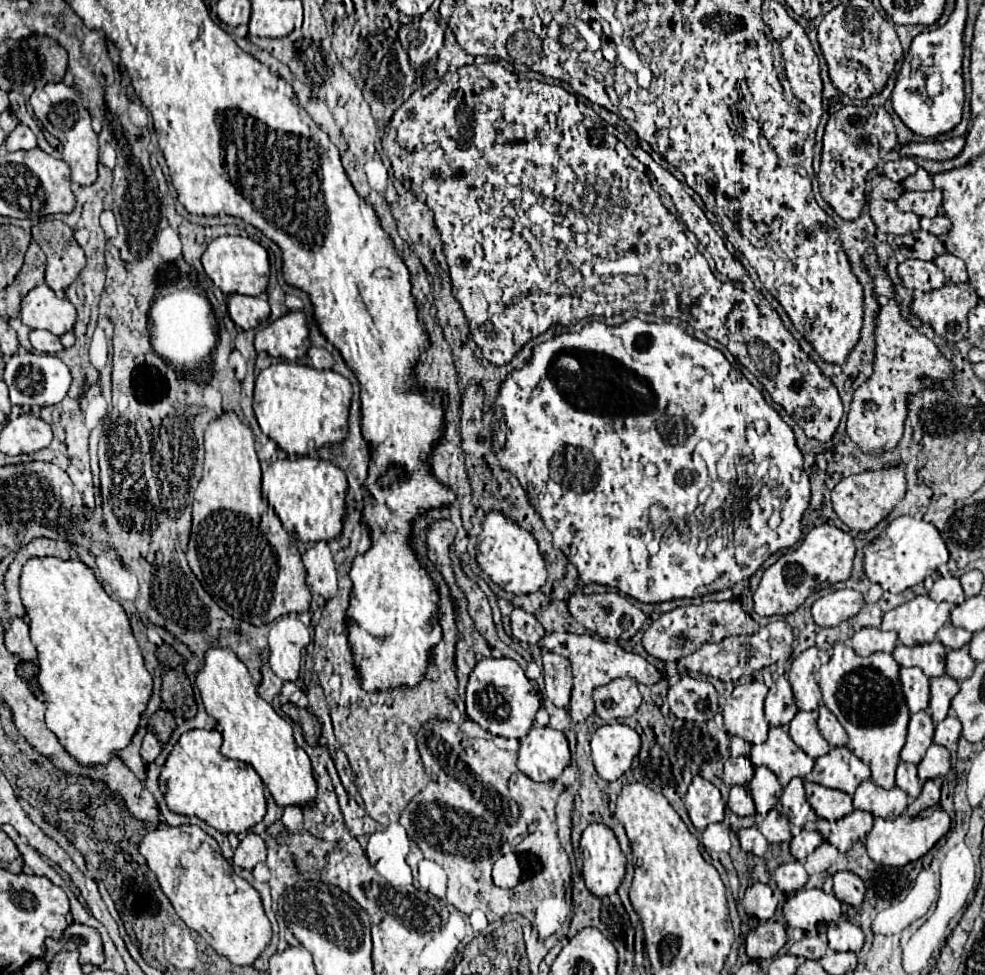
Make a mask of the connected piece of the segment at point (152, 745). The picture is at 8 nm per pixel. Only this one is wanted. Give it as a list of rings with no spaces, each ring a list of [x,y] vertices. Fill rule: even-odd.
[[[148,731],[148,733],[144,735],[142,747],[140,747],[140,755],[142,755],[142,759],[144,759],[146,763],[154,761],[154,759],[160,755],[160,743],[158,743],[158,739],[156,739],[154,733]]]

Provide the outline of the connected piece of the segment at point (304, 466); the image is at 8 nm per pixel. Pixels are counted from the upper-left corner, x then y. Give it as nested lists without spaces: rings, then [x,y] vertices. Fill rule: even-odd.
[[[310,457],[278,459],[262,475],[264,497],[274,507],[284,529],[290,535],[294,535],[296,531],[300,541],[330,541],[334,539],[334,535],[342,535],[342,515],[346,515],[346,491],[348,491],[346,473],[334,463],[324,461],[324,459],[310,459]]]

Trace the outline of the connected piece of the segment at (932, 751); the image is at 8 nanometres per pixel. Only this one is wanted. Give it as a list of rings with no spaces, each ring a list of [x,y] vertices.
[[[932,743],[926,757],[918,763],[918,777],[920,781],[928,781],[928,779],[944,779],[946,773],[950,771],[950,751],[942,745]]]

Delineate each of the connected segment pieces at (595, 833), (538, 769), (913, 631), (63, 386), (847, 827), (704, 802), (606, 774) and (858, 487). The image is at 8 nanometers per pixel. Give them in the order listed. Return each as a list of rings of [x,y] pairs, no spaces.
[[[590,823],[580,841],[584,861],[584,881],[592,895],[604,897],[616,893],[624,879],[626,857],[618,845],[614,831],[604,823]]]
[[[532,727],[530,733],[524,739],[520,739],[518,769],[532,781],[554,781],[568,767],[568,763],[570,763],[570,749],[564,733],[554,731],[550,727]]]
[[[918,595],[912,601],[898,605],[884,613],[882,631],[896,631],[900,643],[912,647],[914,643],[930,643],[936,631],[950,619],[950,605],[936,603],[928,595]]]
[[[22,347],[12,357],[6,357],[6,369],[2,379],[10,389],[12,405],[28,405],[30,409],[60,403],[66,397],[66,391],[70,389],[72,383],[70,369],[66,367],[66,363],[62,363],[62,359],[58,359],[58,355],[30,353]]]
[[[852,811],[850,815],[829,822],[818,819],[817,830],[830,845],[834,845],[840,853],[846,853],[856,841],[860,841],[872,829],[874,817],[868,811]]]
[[[696,775],[686,793],[686,809],[696,829],[706,829],[710,823],[724,819],[724,801],[720,797],[720,789]]]
[[[622,723],[604,725],[592,735],[592,759],[604,781],[616,781],[640,751],[640,735]]]
[[[890,467],[882,471],[866,471],[858,475],[850,475],[844,481],[840,481],[832,491],[832,505],[836,515],[854,531],[870,531],[874,529],[882,519],[888,517],[888,513],[896,507],[900,499],[904,499],[906,493],[906,479],[904,471],[900,467]]]

